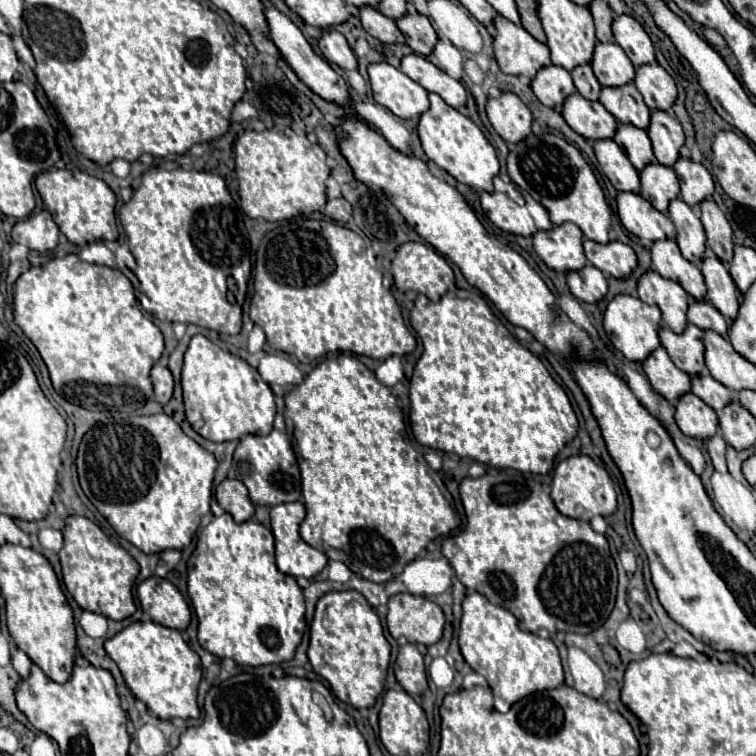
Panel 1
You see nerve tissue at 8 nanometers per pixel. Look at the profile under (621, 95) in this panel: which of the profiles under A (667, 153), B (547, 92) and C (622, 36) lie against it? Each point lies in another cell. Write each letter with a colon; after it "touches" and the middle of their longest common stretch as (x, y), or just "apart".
A: touches (649, 119)
B: apart
C: apart

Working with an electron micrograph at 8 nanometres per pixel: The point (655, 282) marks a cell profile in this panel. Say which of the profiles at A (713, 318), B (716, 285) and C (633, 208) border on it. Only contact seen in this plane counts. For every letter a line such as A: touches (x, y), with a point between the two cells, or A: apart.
A: touches (687, 309)
B: apart
C: apart

